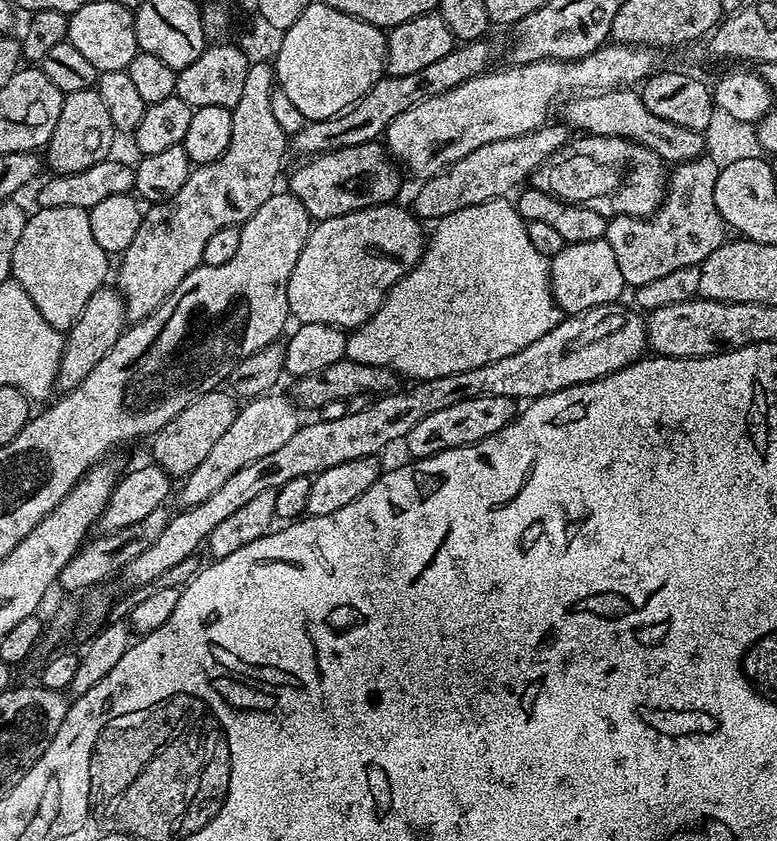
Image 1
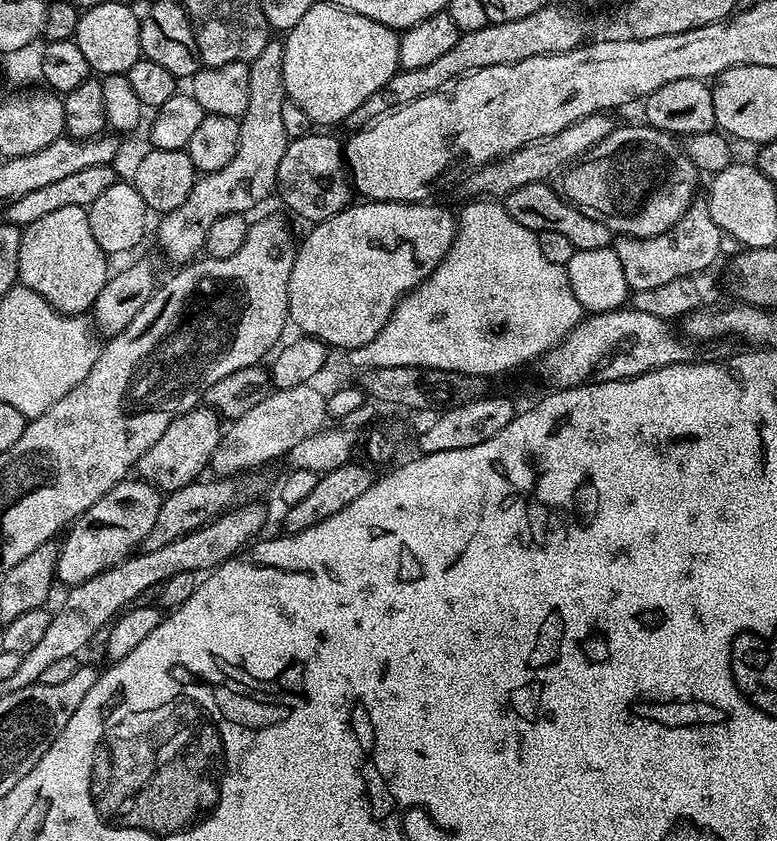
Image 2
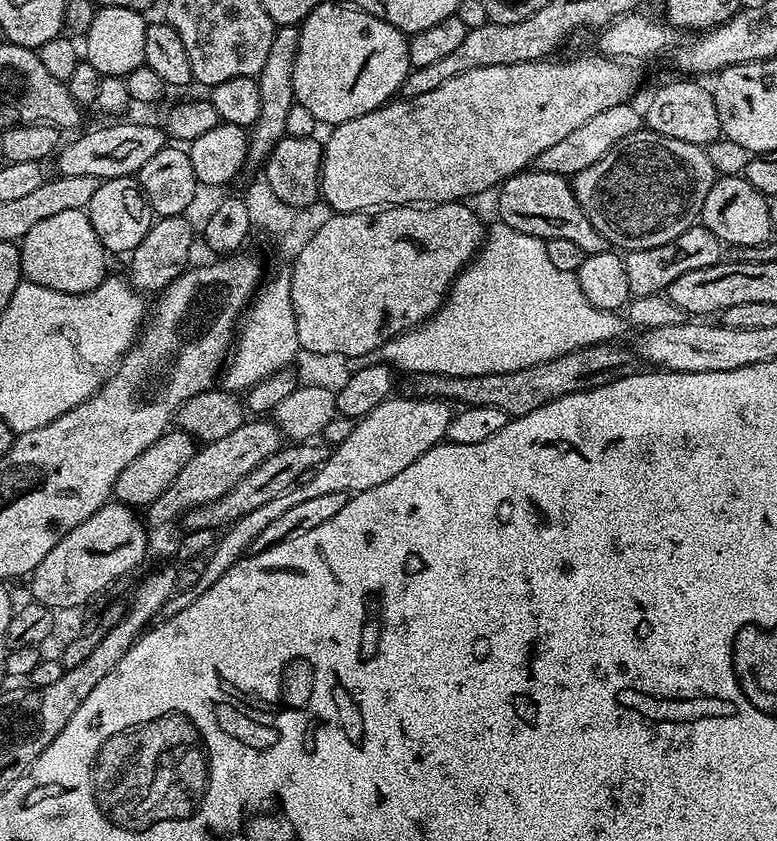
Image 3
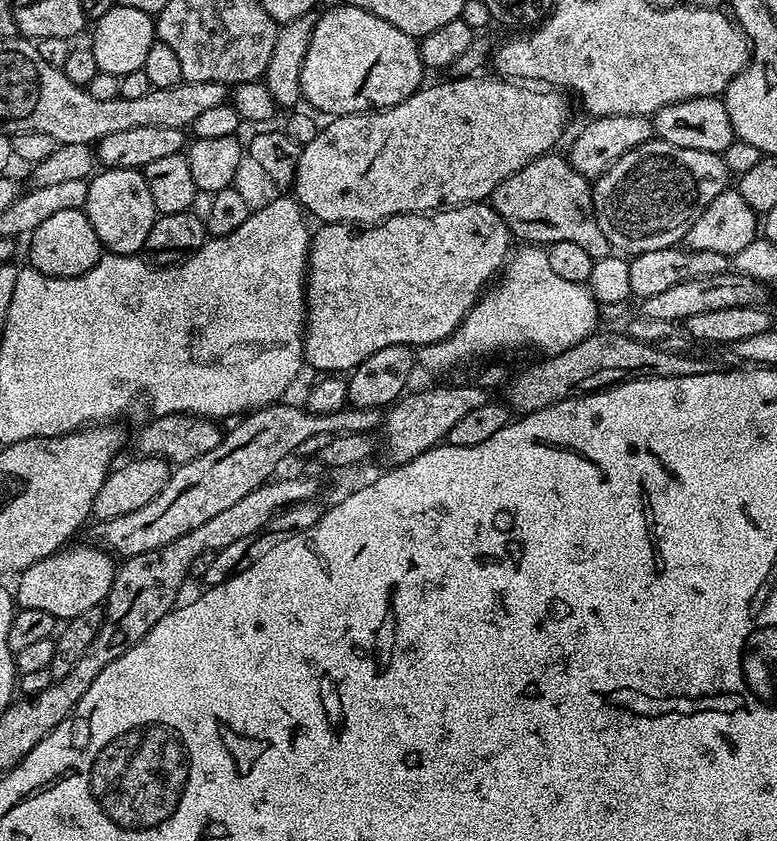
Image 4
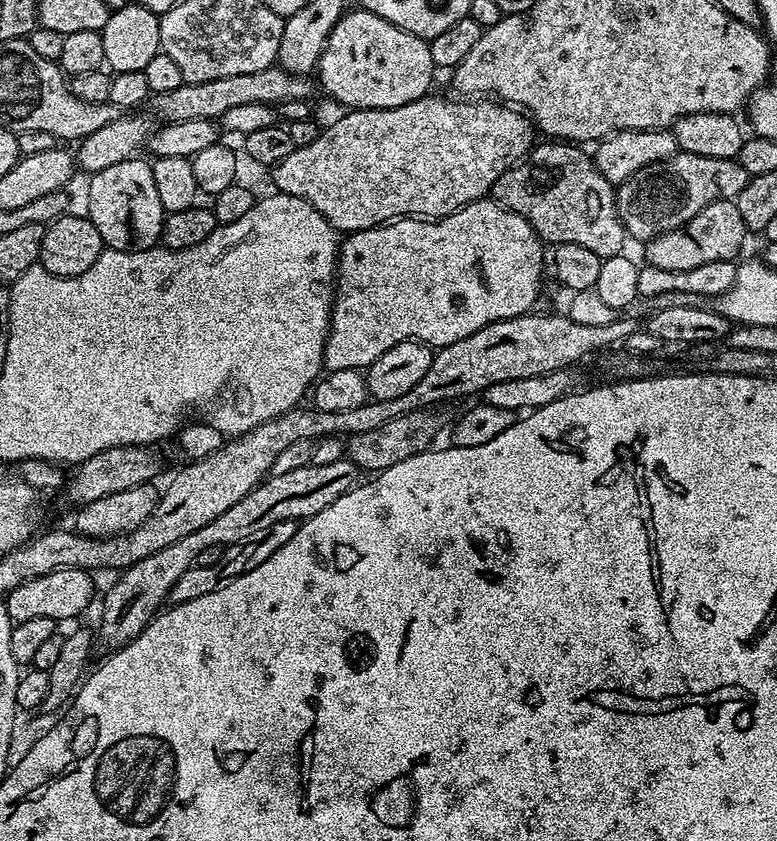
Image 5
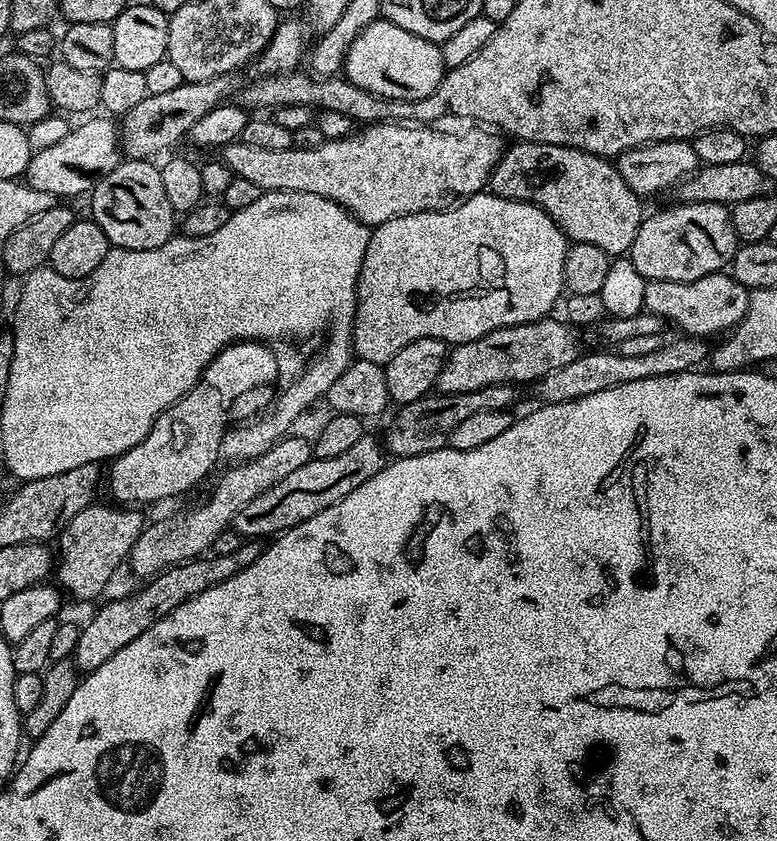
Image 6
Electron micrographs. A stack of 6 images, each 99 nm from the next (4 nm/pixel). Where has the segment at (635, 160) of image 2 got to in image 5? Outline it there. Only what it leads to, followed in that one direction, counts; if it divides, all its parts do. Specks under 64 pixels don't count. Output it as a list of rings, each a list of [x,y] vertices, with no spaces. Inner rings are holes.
[[[677,151],[670,158],[660,160],[656,164],[646,166],[640,172],[635,172],[629,180],[616,188],[616,212],[625,233],[641,242],[647,242],[656,236],[666,234],[670,230],[678,230],[694,214],[698,214],[706,206],[710,206],[715,200],[731,200],[738,194],[742,194],[742,186],[750,177],[746,170],[736,160],[723,160],[722,158],[702,158],[698,154]]]

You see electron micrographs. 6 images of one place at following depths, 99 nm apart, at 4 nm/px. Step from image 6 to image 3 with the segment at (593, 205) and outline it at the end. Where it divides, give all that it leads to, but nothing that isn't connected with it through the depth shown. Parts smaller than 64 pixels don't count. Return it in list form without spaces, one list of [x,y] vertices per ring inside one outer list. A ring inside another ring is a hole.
[[[525,170],[499,185],[499,192],[500,197],[496,200],[497,206],[500,207],[499,223],[514,230],[522,230],[522,234],[536,236],[542,241],[567,238],[569,242],[582,246],[585,254],[609,251],[607,238],[586,218],[569,177]]]

